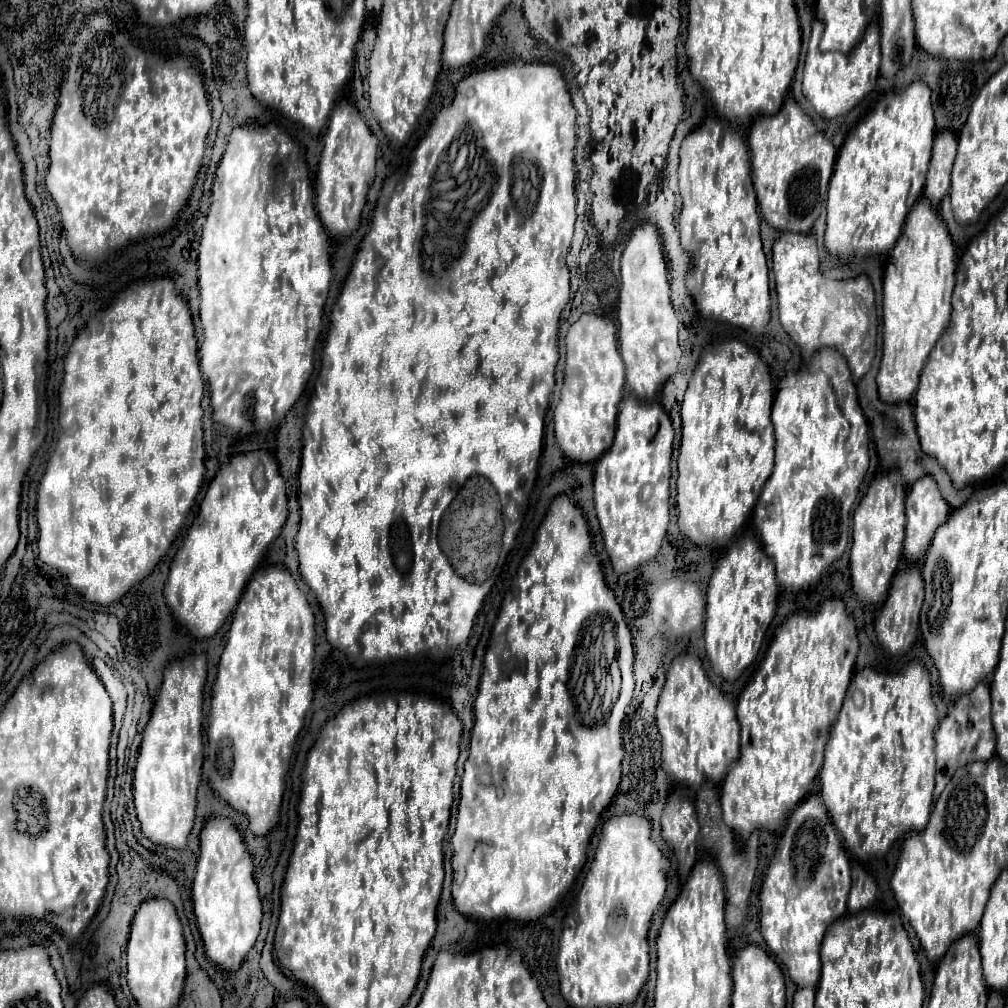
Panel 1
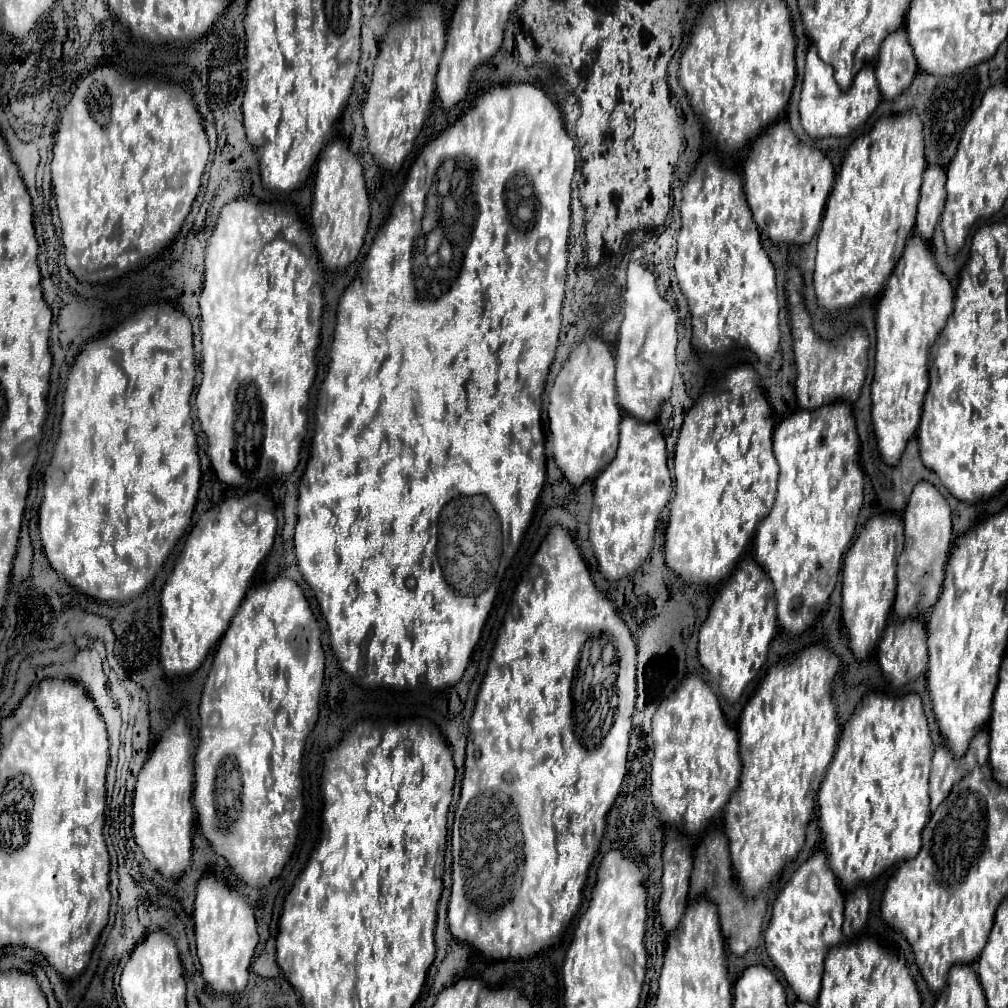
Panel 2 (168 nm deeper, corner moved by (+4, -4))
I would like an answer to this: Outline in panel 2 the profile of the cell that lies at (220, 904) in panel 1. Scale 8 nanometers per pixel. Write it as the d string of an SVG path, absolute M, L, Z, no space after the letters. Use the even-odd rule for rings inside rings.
M215 876L201 878L195 898L195 938L197 956L201 960L201 974L205 984L215 994L241 992L249 980L249 966L253 960L253 950L257 946L257 924L255 914L247 900L225 886L223 880Z

